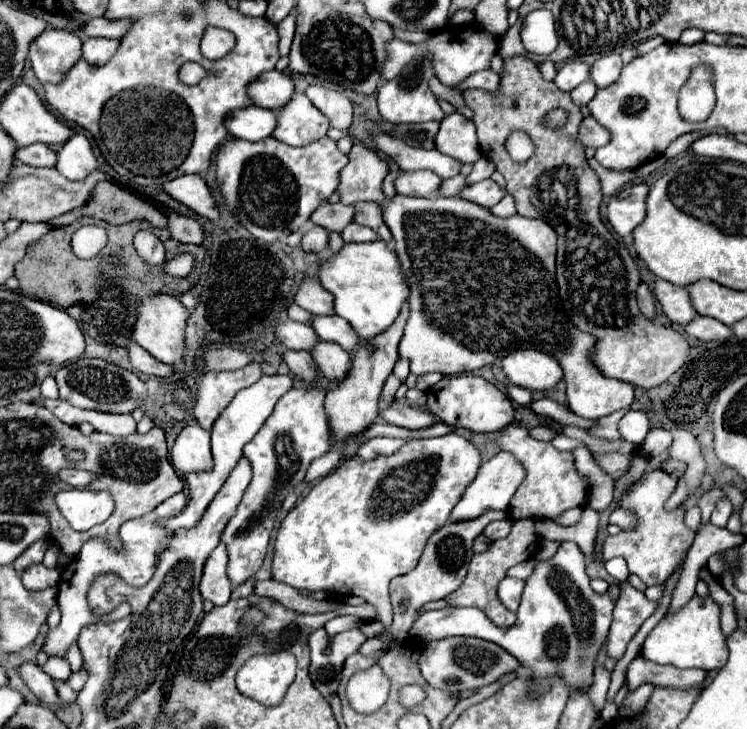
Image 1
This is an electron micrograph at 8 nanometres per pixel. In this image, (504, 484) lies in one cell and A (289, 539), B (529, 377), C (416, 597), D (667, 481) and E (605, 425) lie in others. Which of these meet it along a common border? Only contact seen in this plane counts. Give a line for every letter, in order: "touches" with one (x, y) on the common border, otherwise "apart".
A: touches (463, 492)
B: apart
C: touches (477, 517)
D: apart
E: apart

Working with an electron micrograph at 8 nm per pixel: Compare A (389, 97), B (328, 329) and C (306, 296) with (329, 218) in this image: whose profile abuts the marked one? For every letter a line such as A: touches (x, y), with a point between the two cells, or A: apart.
A: apart
B: apart
C: apart

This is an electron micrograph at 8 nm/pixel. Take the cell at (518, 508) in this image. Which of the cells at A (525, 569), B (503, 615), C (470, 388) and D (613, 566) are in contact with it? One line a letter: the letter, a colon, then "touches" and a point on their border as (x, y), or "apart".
A: apart
B: touches (524, 519)
C: touches (507, 424)
D: apart

